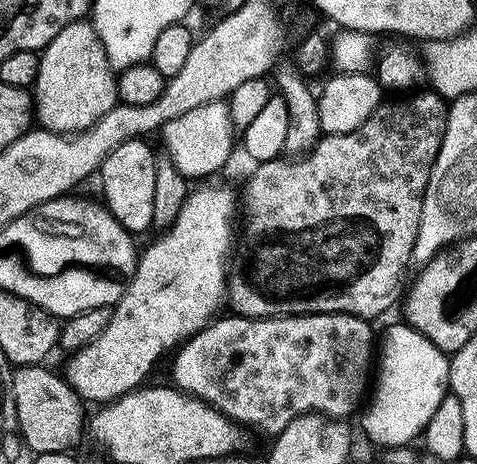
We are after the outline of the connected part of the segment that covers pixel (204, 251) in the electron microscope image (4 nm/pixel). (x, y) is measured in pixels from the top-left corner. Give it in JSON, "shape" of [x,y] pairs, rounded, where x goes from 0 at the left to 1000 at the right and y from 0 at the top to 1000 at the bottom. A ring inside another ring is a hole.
{"shape":[[[444,392],[426,394],[426,405],[411,403],[396,416],[382,444],[377,457],[371,461],[367,474],[361,478],[356,491],[348,494],[331,509],[333,517],[323,517],[304,537],[296,537],[289,571],[281,578],[281,593],[273,597],[273,610],[264,614],[262,634],[247,644],[247,653],[237,657],[231,692],[226,703],[218,703],[218,711],[201,726],[191,741],[180,741],[174,750],[161,752],[153,761],[155,767],[138,784],[138,802],[134,800],[134,817],[155,834],[155,843],[172,856],[174,864],[189,866],[199,862],[199,873],[212,875],[233,862],[247,862],[264,845],[277,845],[283,836],[304,830],[308,825],[306,808],[321,797],[331,784],[331,774],[358,754],[371,752],[392,728],[409,724],[419,709],[430,707],[442,690],[459,679],[457,662],[470,655],[478,638],[478,584],[474,586],[474,532],[482,526],[482,481],[491,474],[491,446],[501,446],[503,431],[491,425],[491,414],[482,405],[472,405],[465,397],[440,397]]]}

